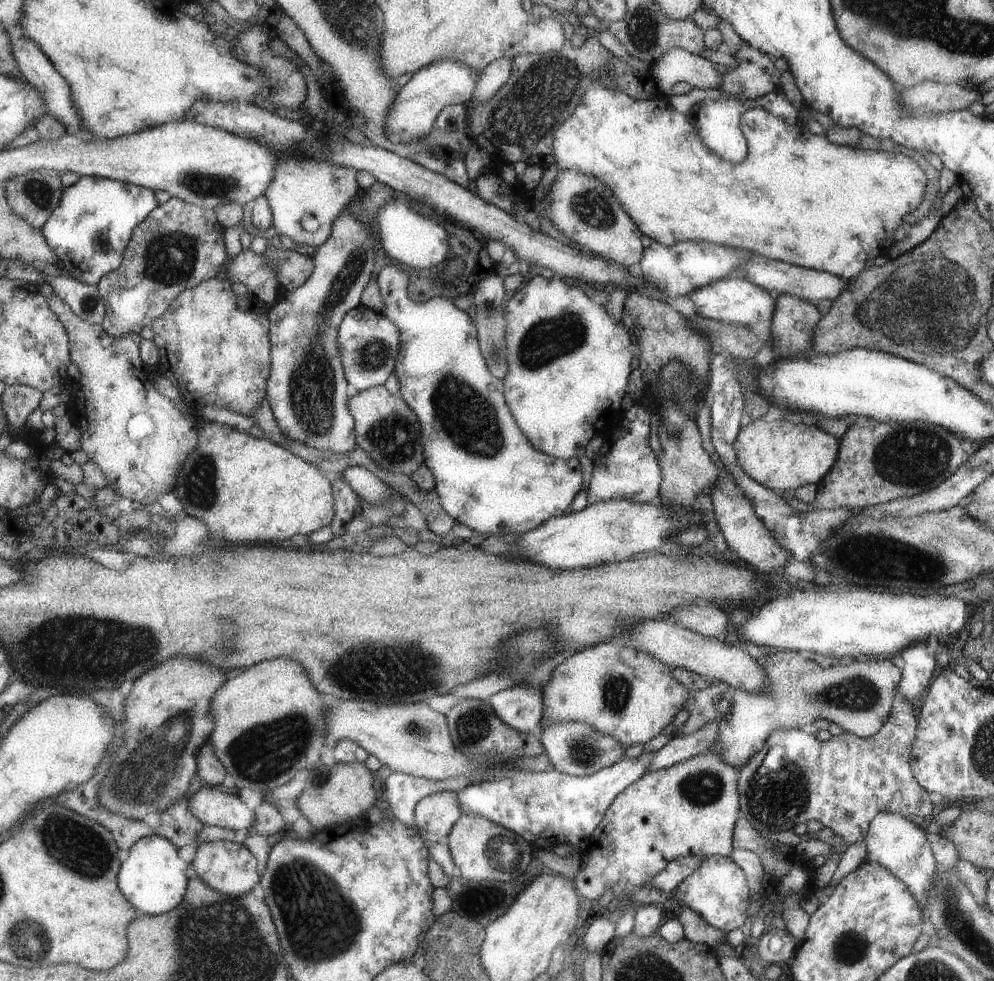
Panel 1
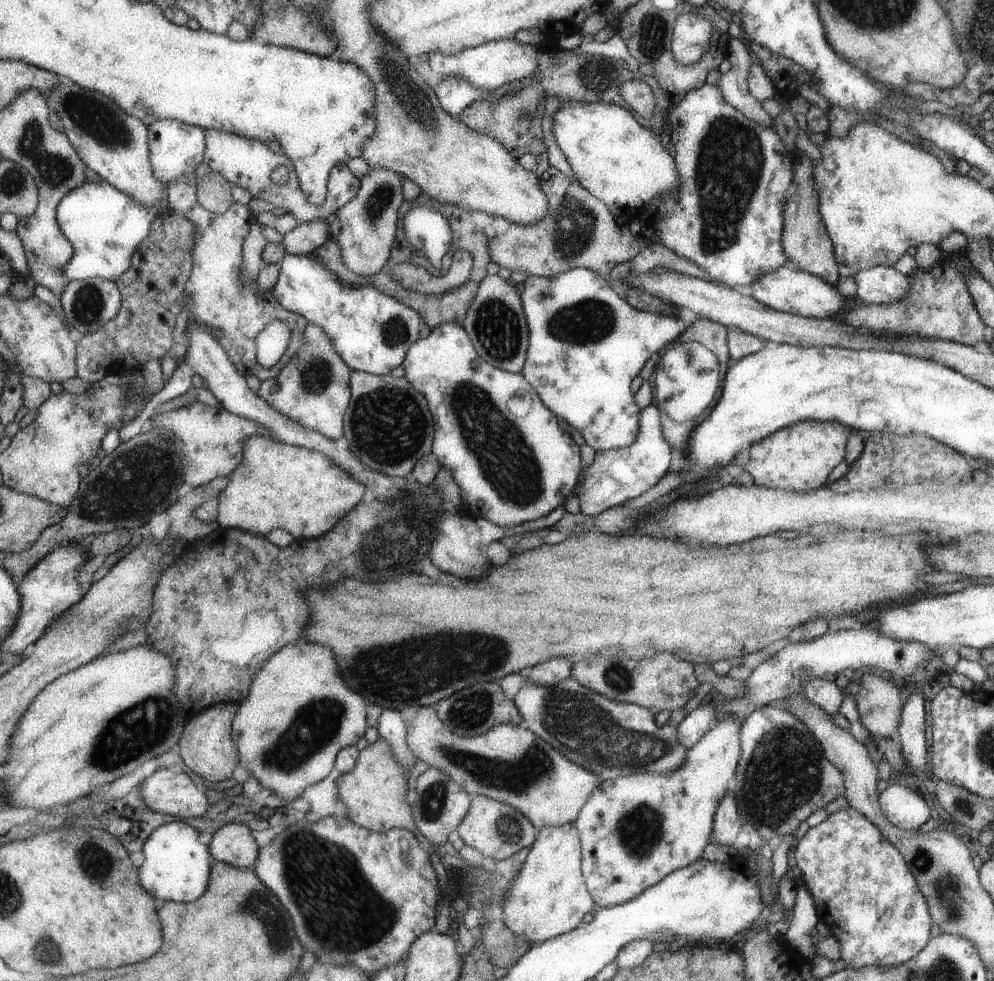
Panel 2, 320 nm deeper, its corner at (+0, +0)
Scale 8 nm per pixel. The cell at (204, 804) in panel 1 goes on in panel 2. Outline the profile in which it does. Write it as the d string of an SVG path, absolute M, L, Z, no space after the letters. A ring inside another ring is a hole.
M168 767L148 776L140 790L150 809L183 821L199 818L209 808L204 788L195 785L187 772L171 772Z

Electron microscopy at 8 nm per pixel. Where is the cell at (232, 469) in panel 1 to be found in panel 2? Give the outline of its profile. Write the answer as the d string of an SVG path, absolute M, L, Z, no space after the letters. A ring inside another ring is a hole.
M252 436L243 441L243 460L234 468L233 472L231 472L231 478L229 478L227 486L219 492L216 521L221 530L230 534L235 530L244 530L249 534L264 536L270 530L280 528L286 530L289 534L292 534L293 538L306 538L308 543L312 543L318 536L325 535L326 532L329 532L331 528L334 527L335 523L339 522L339 520L341 520L357 503L361 502L365 490L364 485L365 484L361 481L355 480L347 471L339 469L338 466L323 453L311 449L286 445L267 436Z

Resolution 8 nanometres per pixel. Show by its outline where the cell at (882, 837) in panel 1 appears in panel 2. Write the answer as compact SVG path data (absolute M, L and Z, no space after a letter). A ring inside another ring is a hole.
M893 783L877 795L886 819L904 831L915 831L929 820L927 804L905 786Z

